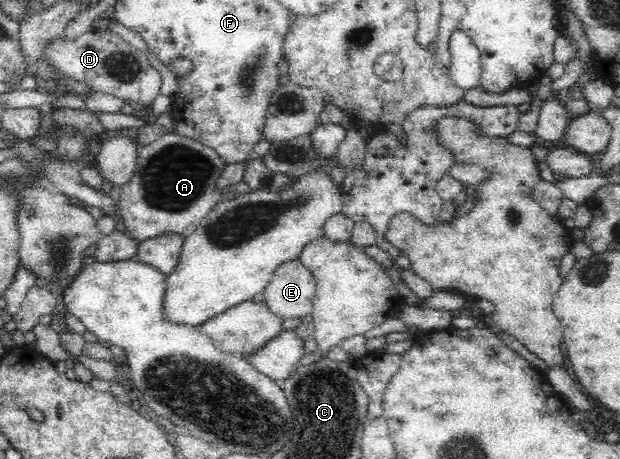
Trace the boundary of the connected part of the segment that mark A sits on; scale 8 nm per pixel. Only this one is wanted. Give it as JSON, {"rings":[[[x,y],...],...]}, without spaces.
{"rings":[[[170,133],[162,135],[147,147],[140,146],[135,175],[123,186],[117,203],[127,235],[142,241],[169,233],[180,234],[183,238],[191,234],[210,213],[210,209],[224,200],[221,191],[217,189],[217,180],[221,177],[224,166],[219,155],[210,147]]]}

